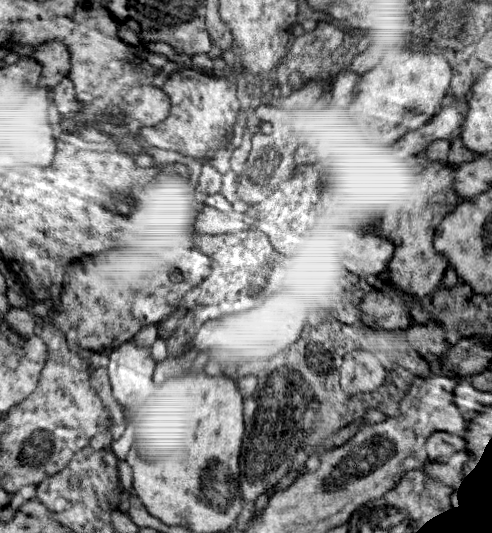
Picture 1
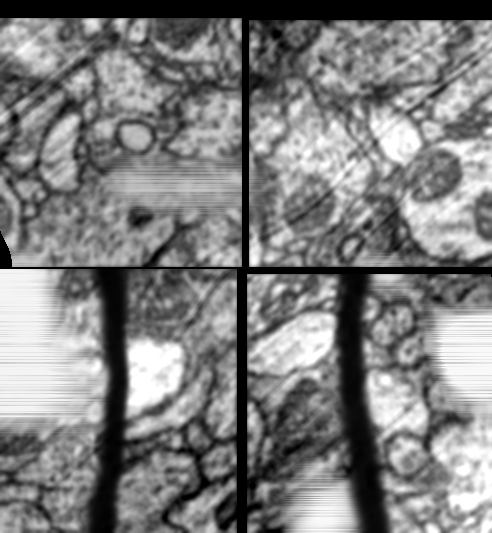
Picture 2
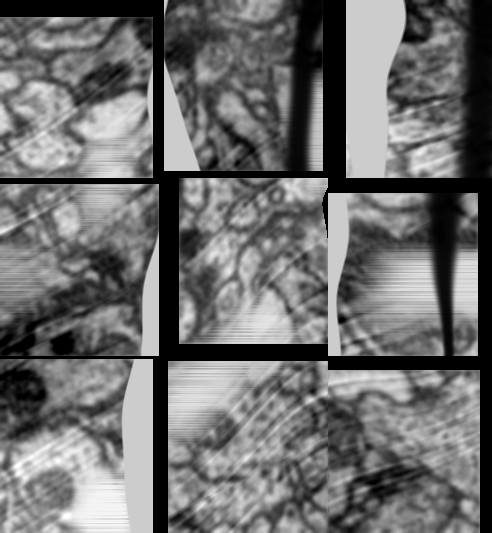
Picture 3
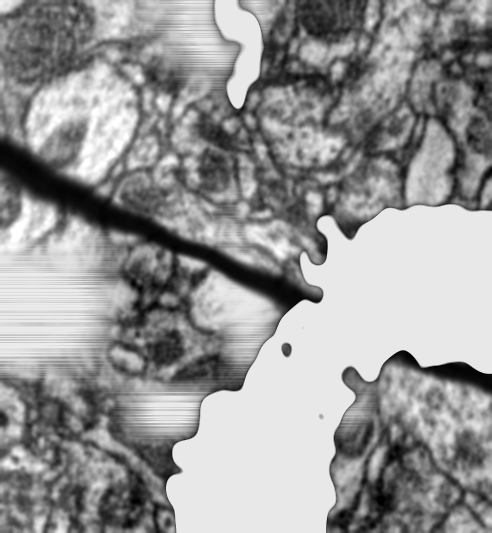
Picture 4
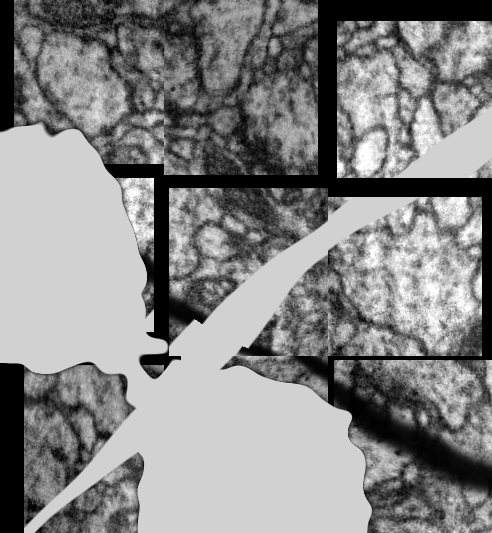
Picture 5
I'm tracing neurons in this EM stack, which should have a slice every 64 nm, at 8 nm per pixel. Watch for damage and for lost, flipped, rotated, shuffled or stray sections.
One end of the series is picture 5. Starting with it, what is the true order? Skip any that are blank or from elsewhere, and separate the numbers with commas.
5, 2, 1, 4, 3

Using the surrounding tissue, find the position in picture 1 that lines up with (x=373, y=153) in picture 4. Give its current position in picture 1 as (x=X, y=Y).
(x=99, y=128)

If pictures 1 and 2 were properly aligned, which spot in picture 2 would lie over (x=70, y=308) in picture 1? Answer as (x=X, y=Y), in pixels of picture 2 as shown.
(x=321, y=54)

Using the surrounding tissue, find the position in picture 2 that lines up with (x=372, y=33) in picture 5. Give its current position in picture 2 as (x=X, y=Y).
(x=131, y=40)

